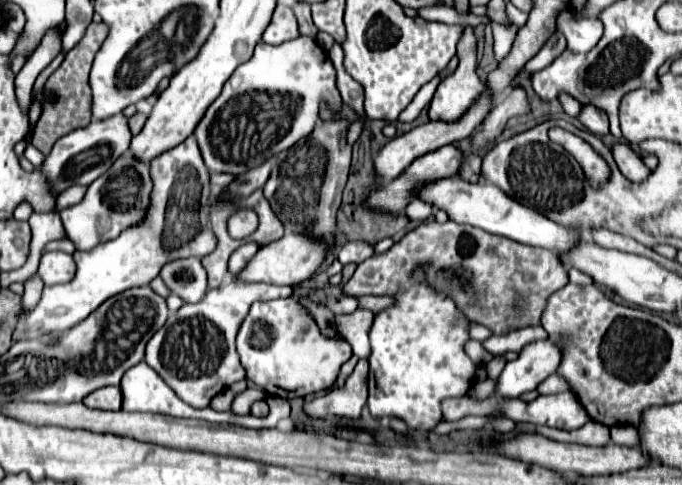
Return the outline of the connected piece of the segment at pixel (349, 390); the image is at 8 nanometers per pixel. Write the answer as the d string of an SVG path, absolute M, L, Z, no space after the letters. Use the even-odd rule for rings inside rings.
M359 359L359 363L355 365L353 373L347 377L343 387L333 387L325 395L305 403L303 411L315 419L325 417L359 419L367 403L367 373L369 373L369 361Z

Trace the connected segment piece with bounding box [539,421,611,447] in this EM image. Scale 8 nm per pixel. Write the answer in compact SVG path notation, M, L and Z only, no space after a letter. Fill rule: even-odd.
M589 421L575 431L559 431L559 429L551 429L551 427L539 427L539 433L549 437L549 439L555 439L555 441L577 443L577 445L597 445L597 447L601 447L601 445L611 443L609 427L599 425L597 421Z

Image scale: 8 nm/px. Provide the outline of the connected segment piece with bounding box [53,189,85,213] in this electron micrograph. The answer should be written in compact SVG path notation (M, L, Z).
M65 189L65 193L61 193L57 197L57 203L55 203L55 213L61 213L63 211L63 205L75 205L77 201L81 201L81 197L85 195L85 189Z

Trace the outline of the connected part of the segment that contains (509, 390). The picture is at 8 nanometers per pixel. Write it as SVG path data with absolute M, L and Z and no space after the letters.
M537 341L527 345L515 361L509 361L501 371L495 395L517 399L547 379L561 363L561 351L551 341Z

